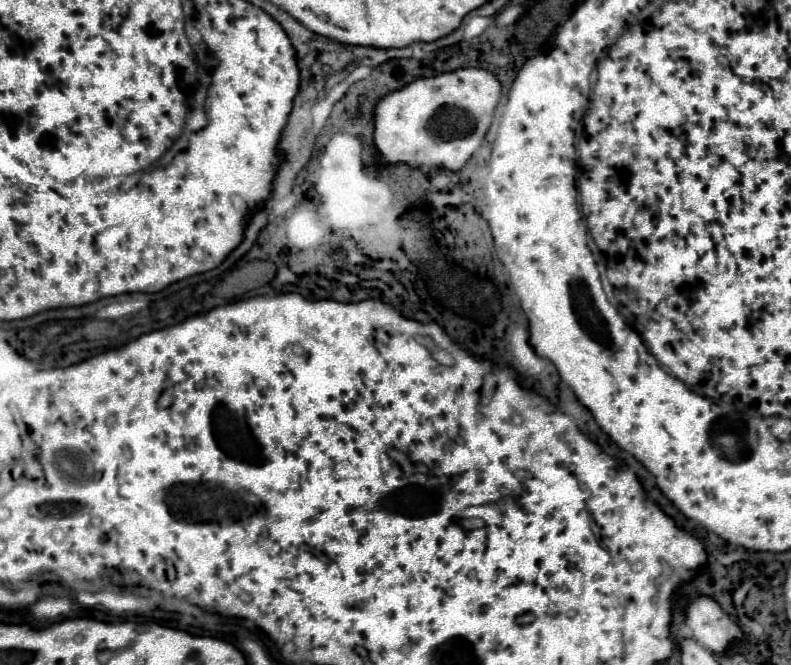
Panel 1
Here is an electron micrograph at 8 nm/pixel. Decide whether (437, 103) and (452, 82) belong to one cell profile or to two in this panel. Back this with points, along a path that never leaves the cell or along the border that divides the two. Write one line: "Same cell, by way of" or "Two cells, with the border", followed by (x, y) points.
Same cell, by way of (445, 92)

